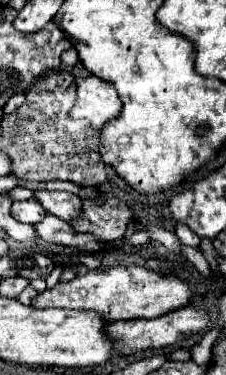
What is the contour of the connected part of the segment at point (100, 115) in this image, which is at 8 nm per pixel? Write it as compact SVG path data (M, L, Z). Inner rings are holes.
M95 75L77 79L77 103L71 109L71 119L87 119L95 129L119 117L123 103L109 81Z

